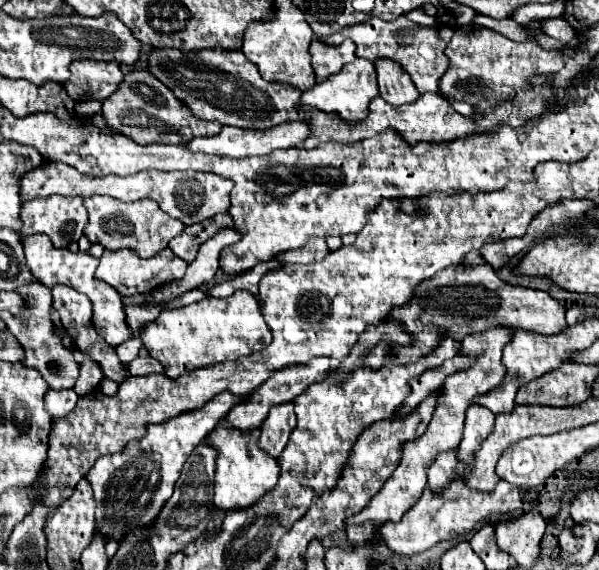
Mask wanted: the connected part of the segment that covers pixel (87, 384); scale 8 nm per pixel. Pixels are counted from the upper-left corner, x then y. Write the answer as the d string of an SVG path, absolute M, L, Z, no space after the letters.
M85 359L81 362L79 378L73 389L78 396L86 395L97 388L103 377L99 364L92 359Z

